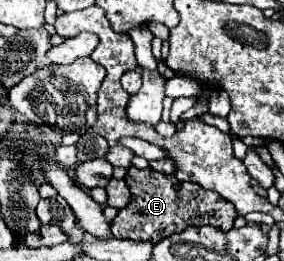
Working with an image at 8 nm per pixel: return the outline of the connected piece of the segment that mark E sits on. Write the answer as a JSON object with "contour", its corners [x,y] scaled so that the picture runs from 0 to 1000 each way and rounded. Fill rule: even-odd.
{"contour":[[[458,636],[444,659],[444,705],[465,736],[465,766],[444,797],[415,812],[415,828],[394,843],[394,897],[401,912],[472,912],[472,920],[521,920],[556,935],[570,912],[655,881],[676,866],[718,866],[739,858],[768,881],[817,881],[824,843],[838,835],[831,797],[775,759],[761,736],[732,736],[711,713],[690,713],[676,697],[634,697],[620,674],[592,674],[570,659],[549,659],[535,644],[493,651]]]}

